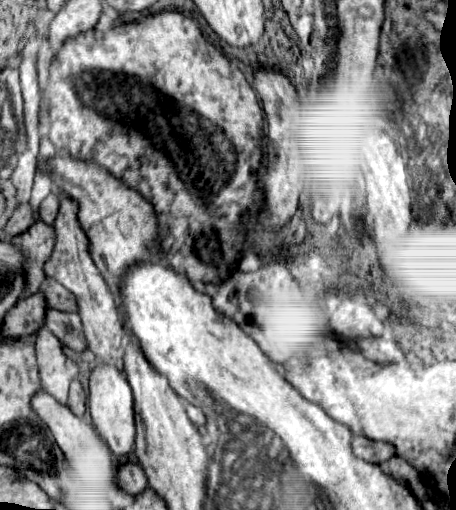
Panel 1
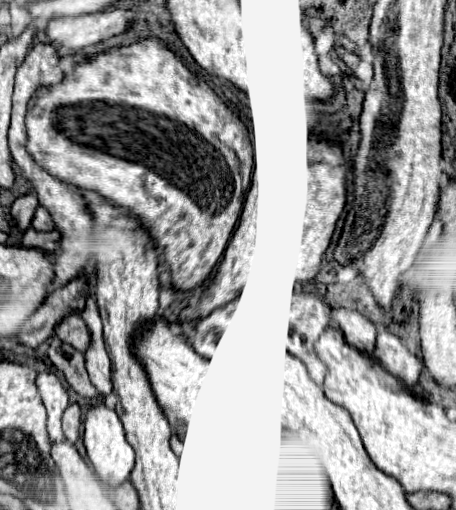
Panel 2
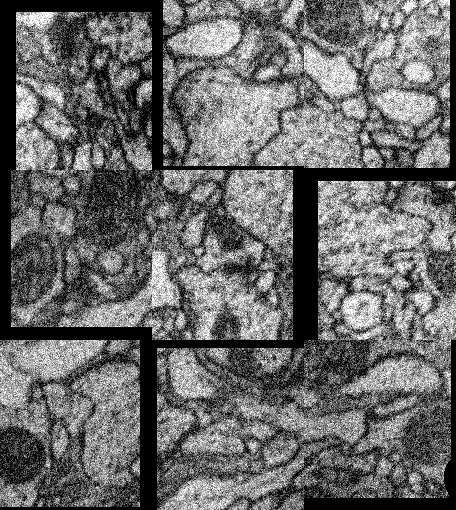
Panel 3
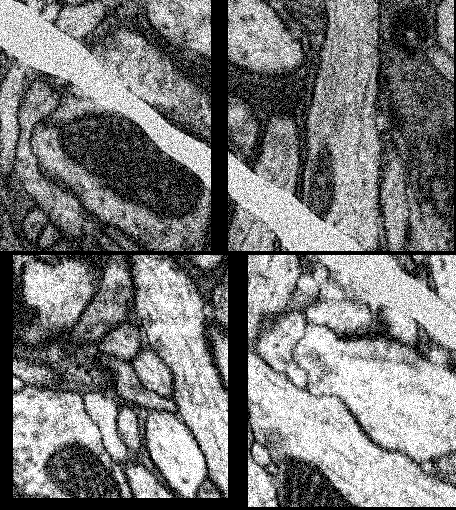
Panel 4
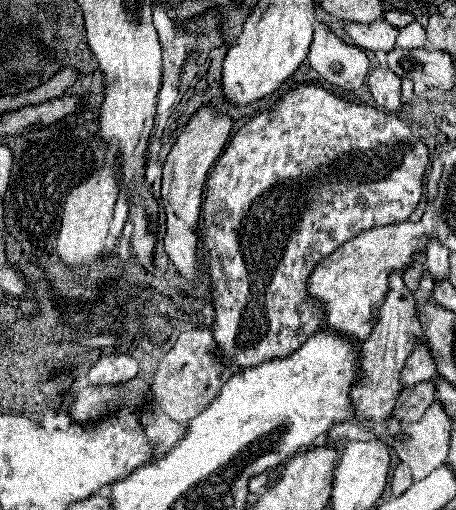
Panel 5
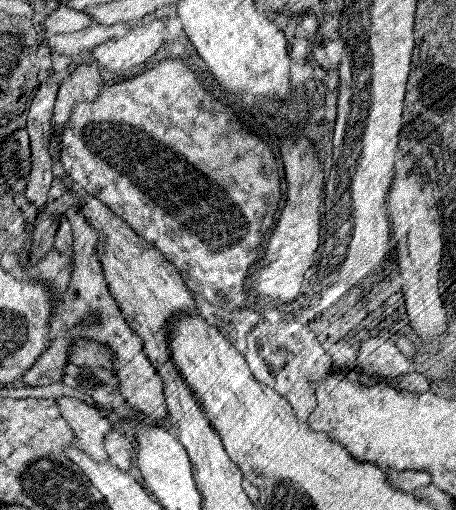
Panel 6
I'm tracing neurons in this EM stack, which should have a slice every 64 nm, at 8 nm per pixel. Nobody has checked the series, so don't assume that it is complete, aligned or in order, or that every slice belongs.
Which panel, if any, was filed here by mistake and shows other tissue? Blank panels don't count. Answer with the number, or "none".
3

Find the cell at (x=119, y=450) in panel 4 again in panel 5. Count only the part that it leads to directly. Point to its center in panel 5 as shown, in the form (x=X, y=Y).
(x=428, y=444)

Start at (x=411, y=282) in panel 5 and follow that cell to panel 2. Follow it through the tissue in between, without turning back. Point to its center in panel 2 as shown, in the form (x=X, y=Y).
(x=43, y=222)

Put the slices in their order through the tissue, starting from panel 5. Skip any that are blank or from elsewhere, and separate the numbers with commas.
5, 1, 6, 2, 4

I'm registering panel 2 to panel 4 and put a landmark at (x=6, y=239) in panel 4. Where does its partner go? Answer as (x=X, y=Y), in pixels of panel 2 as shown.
(x=0, y=213)

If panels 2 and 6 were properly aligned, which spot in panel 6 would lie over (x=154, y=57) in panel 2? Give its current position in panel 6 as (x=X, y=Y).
(x=170, y=80)

